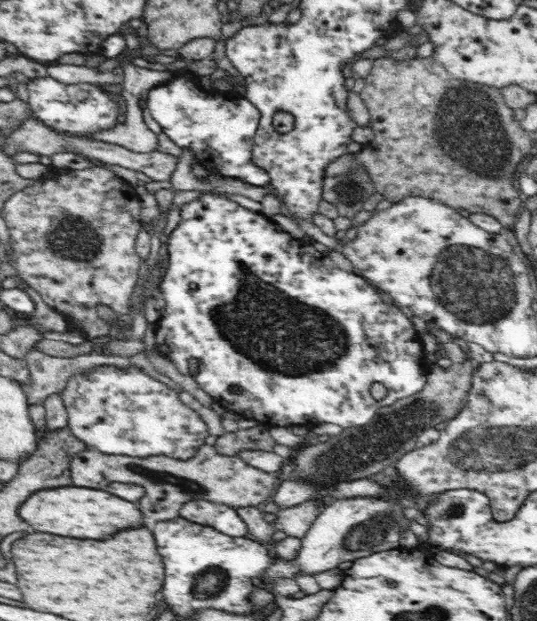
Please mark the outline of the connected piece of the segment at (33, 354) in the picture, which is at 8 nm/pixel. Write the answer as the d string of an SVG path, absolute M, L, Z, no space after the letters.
M38 346L28 350L25 357L25 362L28 368L28 376L30 381L28 383L20 383L22 390L26 392L28 396L28 405L34 405L44 401L49 395L60 394L62 389L66 387L66 383L72 377L72 375L78 375L78 373L85 373L92 369L92 367L98 367L98 365L112 365L110 356L100 354L99 349L92 350L89 354L78 355L78 357L65 358L65 357L52 357L44 354L42 350L38 349Z

